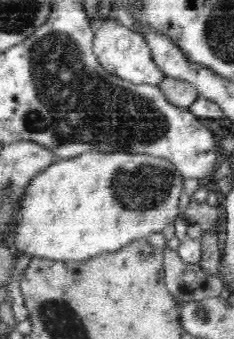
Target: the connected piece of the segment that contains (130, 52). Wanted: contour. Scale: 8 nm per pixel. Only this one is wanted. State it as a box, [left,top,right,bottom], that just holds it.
[93,17,164,87]

